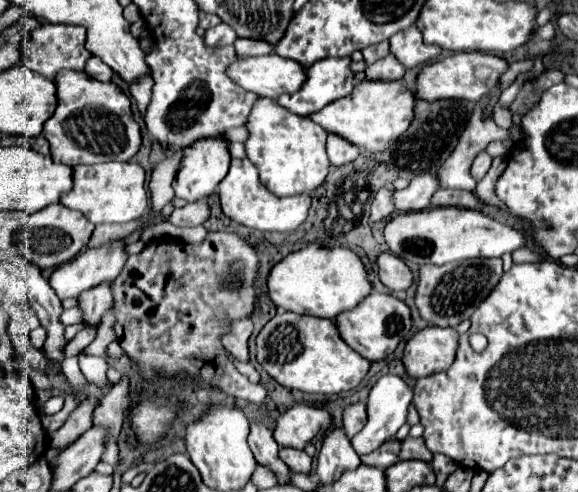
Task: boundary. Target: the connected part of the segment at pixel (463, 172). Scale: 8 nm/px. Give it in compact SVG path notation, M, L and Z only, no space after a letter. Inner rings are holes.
M486 98L480 100L474 108L474 114L468 122L468 128L460 136L458 146L448 156L448 160L438 168L438 186L440 188L460 188L474 190L476 180L470 176L472 160L488 146L492 140L509 139L506 130L500 130L492 118L482 116L482 108L486 106Z

